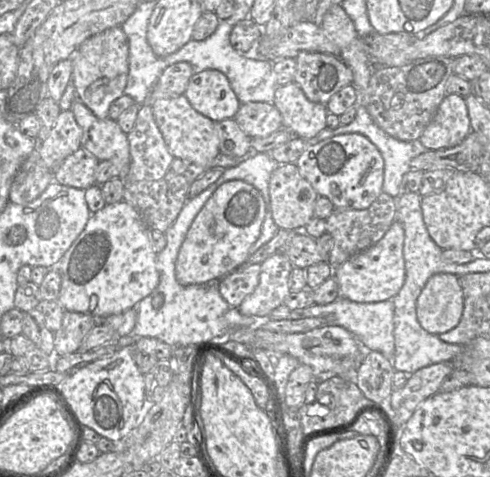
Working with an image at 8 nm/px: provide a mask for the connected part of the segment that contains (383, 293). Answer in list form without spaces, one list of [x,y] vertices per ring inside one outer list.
[[[394,220],[386,234],[376,244],[346,260],[333,270],[339,296],[358,303],[374,303],[392,299],[405,281],[403,256],[404,228]]]

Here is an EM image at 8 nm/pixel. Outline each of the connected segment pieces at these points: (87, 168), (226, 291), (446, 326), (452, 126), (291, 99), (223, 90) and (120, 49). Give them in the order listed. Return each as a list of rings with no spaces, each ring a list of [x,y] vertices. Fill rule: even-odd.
[[[80,147],[77,151],[65,158],[56,169],[51,171],[53,172],[54,180],[59,184],[86,190],[96,184],[95,171],[98,163],[99,160],[95,156]]]
[[[243,264],[217,282],[217,288],[223,299],[238,308],[259,283],[261,264]]]
[[[438,273],[428,279],[417,299],[417,319],[430,334],[447,333],[460,322],[463,307],[463,291],[458,276]]]
[[[449,94],[440,103],[419,140],[427,150],[447,149],[461,143],[470,132],[465,99],[457,94]]]
[[[295,82],[278,86],[273,104],[282,116],[283,128],[291,130],[298,138],[313,141],[327,128],[326,105],[308,100]]]
[[[214,69],[195,72],[184,95],[194,110],[213,122],[234,118],[241,106],[228,78]]]
[[[120,26],[86,39],[72,54],[72,82],[79,98],[99,119],[109,118],[111,103],[124,94],[128,77],[129,43]]]

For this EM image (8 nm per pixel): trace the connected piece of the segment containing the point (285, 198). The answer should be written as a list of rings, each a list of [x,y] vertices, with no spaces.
[[[296,163],[277,166],[270,177],[269,194],[272,218],[278,228],[304,231],[305,225],[314,217],[315,202],[319,195],[302,177]]]

